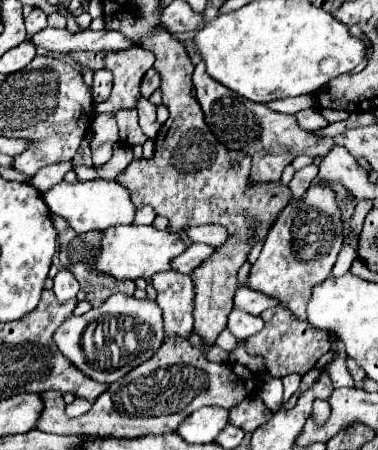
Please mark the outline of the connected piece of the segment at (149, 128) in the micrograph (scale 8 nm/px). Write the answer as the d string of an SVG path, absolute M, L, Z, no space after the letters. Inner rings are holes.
M138 97L138 107L136 107L136 111L138 111L138 117L140 117L140 127L142 127L142 131L144 131L150 139L154 139L156 133L160 131L160 125L156 123L156 107L154 107L148 99Z

